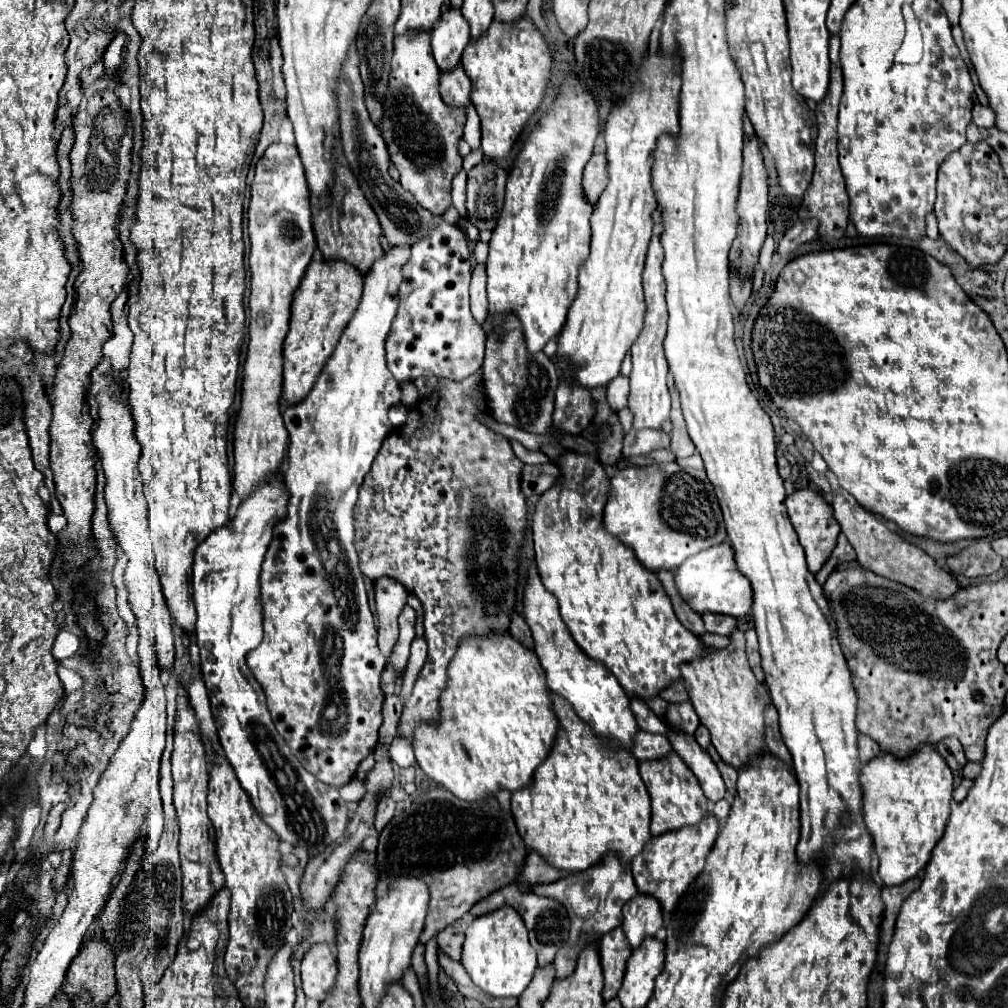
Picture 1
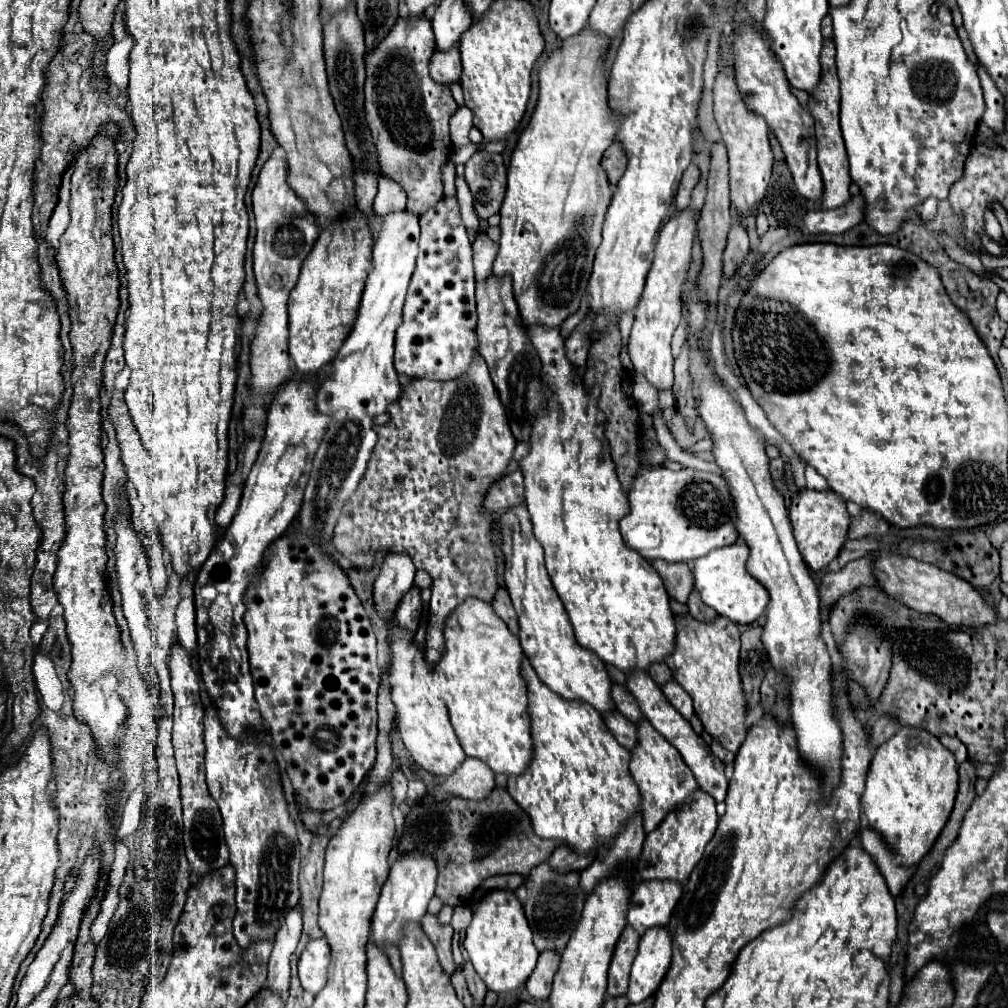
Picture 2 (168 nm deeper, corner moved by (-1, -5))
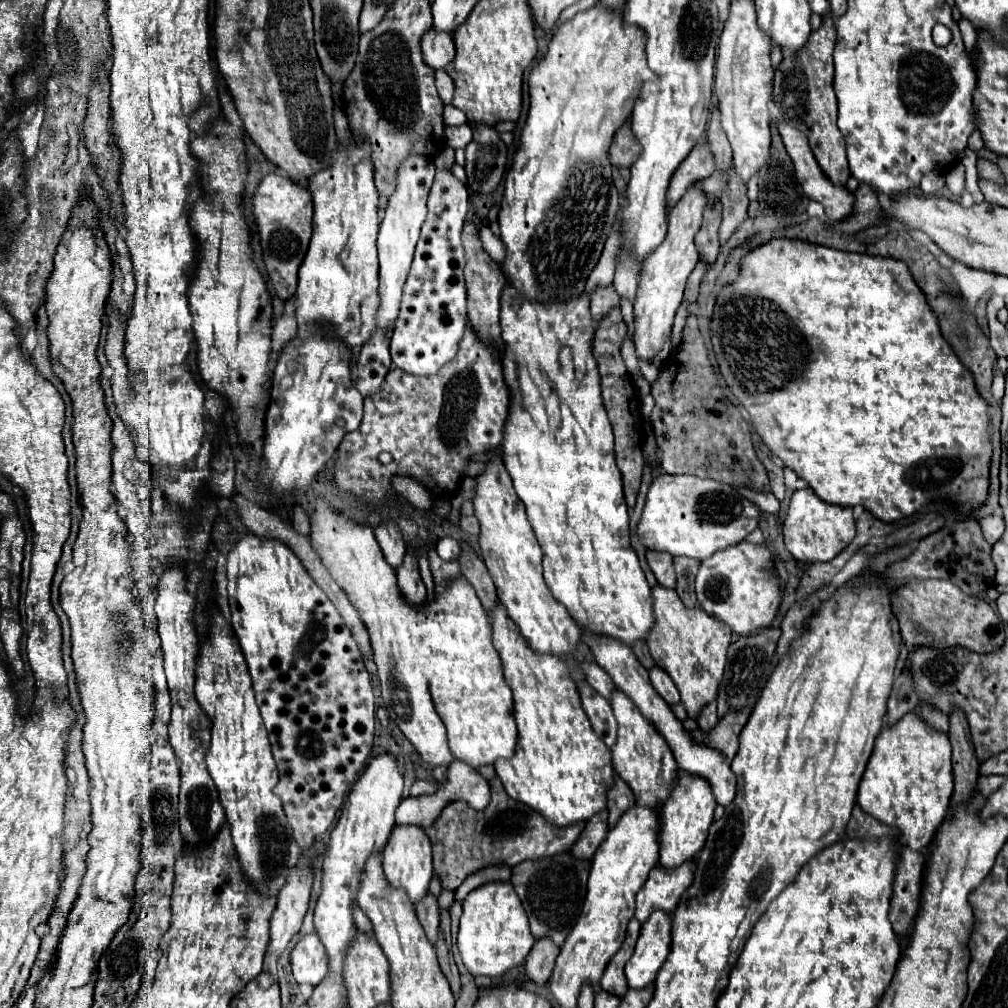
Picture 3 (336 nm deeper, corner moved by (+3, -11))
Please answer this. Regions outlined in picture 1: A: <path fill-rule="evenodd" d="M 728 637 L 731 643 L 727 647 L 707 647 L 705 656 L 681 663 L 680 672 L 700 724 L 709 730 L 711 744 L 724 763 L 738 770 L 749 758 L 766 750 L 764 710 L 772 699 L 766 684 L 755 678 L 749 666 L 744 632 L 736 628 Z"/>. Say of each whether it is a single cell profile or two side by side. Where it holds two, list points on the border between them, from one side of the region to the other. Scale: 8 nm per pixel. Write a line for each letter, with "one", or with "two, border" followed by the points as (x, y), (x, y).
A: one

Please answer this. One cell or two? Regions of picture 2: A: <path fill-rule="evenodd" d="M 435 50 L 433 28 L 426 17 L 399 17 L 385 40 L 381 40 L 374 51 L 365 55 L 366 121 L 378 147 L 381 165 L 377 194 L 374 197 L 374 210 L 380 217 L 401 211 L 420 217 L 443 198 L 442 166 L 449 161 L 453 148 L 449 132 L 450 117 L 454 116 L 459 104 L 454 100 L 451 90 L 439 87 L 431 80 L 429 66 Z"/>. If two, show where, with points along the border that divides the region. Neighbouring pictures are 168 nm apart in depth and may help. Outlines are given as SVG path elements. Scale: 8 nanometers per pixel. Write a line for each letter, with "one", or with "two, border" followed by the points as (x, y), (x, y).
A: two, border (381, 175), (385, 174), (391, 177), (407, 194), (405, 210)

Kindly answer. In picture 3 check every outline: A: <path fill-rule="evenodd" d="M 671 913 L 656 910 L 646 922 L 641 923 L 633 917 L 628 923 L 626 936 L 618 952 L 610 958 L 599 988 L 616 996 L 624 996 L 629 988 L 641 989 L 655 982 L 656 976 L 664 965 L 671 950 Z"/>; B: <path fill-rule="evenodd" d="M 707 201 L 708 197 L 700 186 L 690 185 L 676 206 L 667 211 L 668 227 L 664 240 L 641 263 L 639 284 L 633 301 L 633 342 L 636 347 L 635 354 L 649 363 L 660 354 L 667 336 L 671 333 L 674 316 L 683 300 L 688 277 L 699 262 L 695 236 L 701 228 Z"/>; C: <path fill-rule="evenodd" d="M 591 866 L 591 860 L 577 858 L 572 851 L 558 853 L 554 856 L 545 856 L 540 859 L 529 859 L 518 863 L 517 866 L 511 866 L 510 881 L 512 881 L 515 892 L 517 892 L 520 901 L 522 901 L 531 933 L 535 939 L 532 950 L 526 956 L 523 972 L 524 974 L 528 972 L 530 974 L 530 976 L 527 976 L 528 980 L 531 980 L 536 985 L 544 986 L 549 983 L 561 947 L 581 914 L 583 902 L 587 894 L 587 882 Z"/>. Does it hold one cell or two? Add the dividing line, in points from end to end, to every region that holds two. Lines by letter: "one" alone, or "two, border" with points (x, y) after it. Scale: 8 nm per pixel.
A: two, border (641, 923), (633, 951), (624, 965), (624, 975), (629, 987)
B: one
C: two, border (535, 939), (546, 936), (560, 947)

